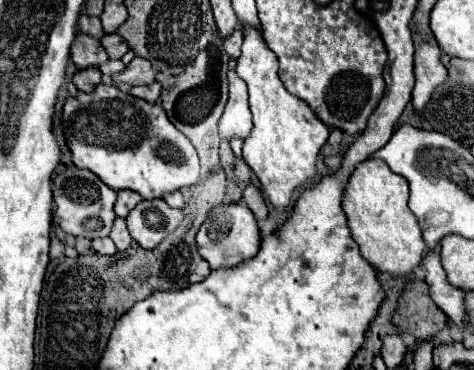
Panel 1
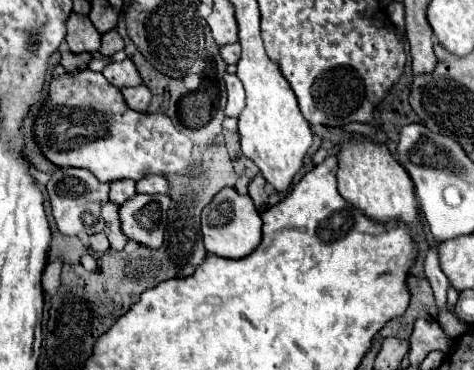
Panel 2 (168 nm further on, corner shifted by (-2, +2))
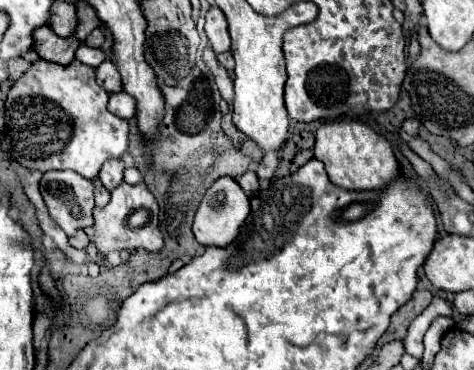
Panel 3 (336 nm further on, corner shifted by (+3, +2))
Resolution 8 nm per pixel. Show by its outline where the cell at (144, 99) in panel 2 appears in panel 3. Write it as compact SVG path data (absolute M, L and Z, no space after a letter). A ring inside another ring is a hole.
M118 92L118 94L110 94L110 100L108 100L108 110L124 120L130 120L134 118L136 114L136 102L132 96L128 96L126 92Z

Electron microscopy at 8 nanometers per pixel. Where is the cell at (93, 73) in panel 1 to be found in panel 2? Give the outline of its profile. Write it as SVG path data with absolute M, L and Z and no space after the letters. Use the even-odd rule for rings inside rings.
M63 52L63 54L61 54L61 64L65 66L65 70L67 70L69 74L75 74L75 72L79 72L79 70L89 68L91 58L93 58L93 56L91 56L91 54L87 54L87 52L83 52L83 54Z

